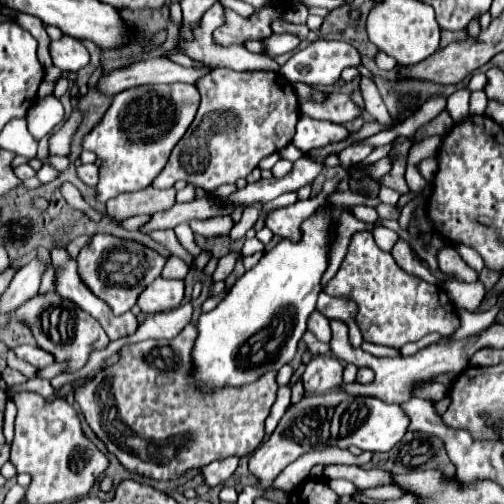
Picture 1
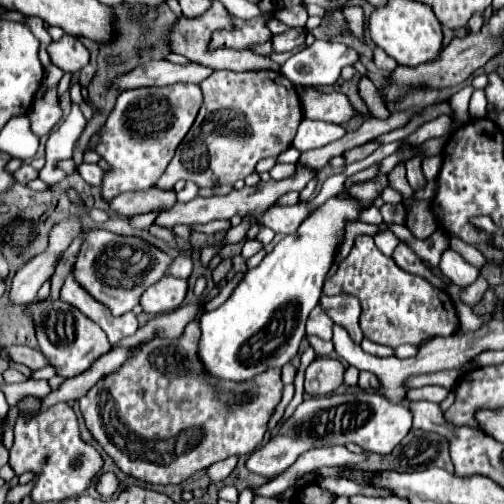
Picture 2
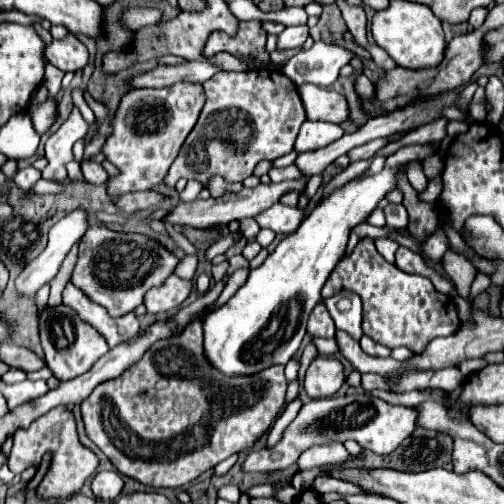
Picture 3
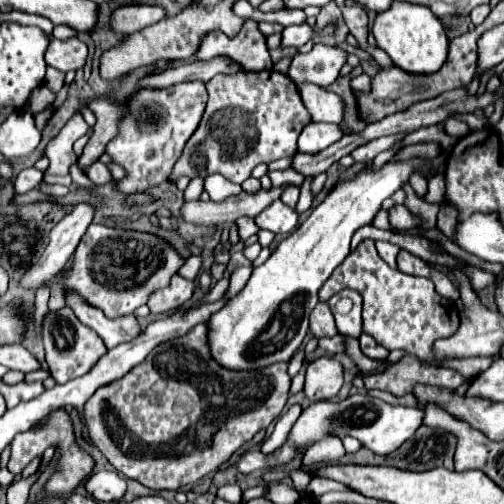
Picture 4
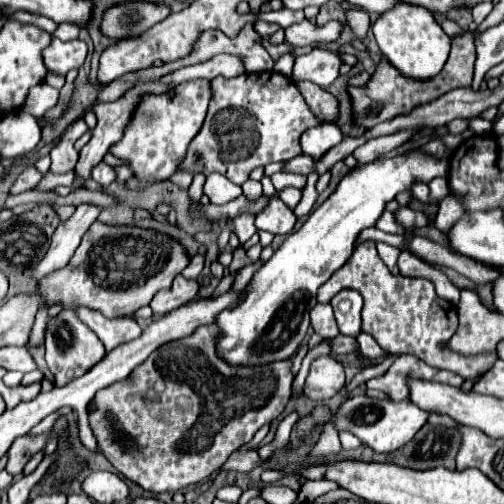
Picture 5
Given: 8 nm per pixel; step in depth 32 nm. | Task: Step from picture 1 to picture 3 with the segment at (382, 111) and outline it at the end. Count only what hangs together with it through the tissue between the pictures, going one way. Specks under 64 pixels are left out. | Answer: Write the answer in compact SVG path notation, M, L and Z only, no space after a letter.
M360 74L358 78L356 78L356 92L358 92L358 96L360 98L364 98L364 100L368 100L368 98L374 98L374 84L364 76L364 74Z

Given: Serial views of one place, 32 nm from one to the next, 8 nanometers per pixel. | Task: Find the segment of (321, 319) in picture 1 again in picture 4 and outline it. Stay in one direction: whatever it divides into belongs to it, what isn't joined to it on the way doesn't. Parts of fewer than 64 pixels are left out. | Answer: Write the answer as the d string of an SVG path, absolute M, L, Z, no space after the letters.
M318 302L316 308L312 310L312 314L310 314L310 332L316 338L322 338L322 336L332 338L332 336L338 334L334 318L332 318L332 312L330 312L326 302Z

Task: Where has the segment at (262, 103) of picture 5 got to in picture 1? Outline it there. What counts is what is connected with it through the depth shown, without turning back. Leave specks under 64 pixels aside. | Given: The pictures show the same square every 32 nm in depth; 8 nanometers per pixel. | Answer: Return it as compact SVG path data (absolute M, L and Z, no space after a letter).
M214 68L196 82L196 88L200 92L200 108L196 112L196 118L172 150L168 164L164 166L160 176L156 176L156 182L152 182L150 186L172 188L178 180L186 180L210 192L222 184L246 178L262 158L282 150L292 142L300 110L292 84L288 84L288 80L284 80L284 76L280 76L278 72L236 72L230 68Z

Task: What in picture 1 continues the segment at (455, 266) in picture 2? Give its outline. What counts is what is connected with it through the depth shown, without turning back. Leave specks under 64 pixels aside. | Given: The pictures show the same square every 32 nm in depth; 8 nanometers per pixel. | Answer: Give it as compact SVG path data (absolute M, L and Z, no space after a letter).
M452 246L440 248L436 252L436 260L444 274L454 274L460 282L476 282L478 280L478 274L462 262L460 254Z

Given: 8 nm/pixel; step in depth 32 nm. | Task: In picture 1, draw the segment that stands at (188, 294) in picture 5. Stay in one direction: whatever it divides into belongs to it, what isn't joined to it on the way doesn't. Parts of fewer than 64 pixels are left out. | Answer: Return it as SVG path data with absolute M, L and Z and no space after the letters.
M158 278L148 288L144 288L136 304L140 306L142 312L154 314L154 312L178 308L182 302L182 296L184 296L184 280Z

